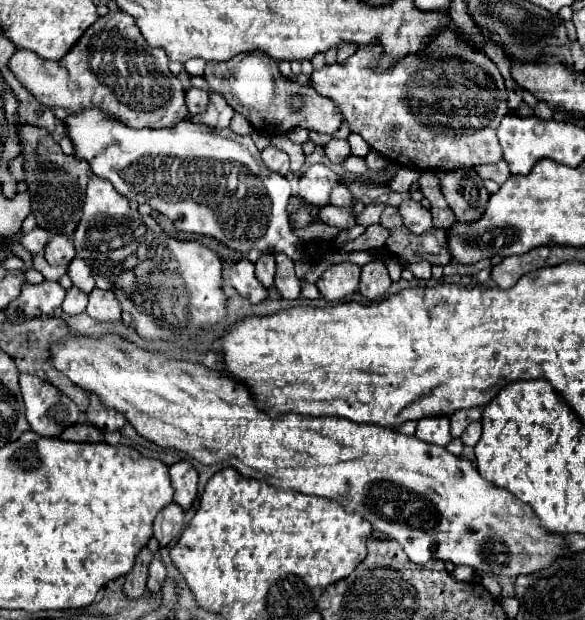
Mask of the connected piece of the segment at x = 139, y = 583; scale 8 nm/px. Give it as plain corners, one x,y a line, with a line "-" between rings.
144,547
138,557
136,563
132,567
132,571
126,575
126,583
124,583
124,591
130,599
140,597
146,591
146,575
148,575
148,563
152,561
152,551
148,547

